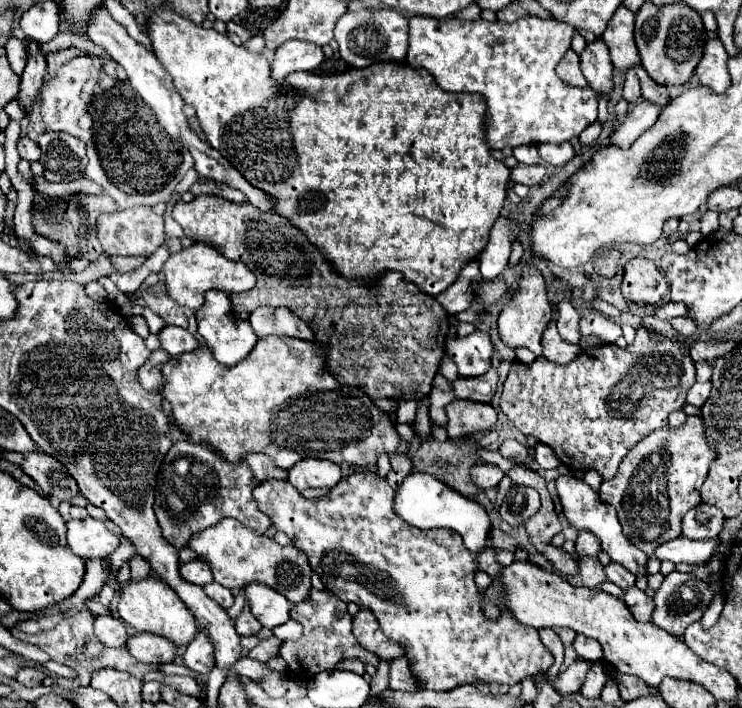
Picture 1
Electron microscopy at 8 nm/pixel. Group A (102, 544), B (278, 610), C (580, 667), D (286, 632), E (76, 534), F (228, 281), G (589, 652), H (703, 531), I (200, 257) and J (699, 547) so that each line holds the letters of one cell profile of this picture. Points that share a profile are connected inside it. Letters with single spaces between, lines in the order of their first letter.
A E
B
C
D
F I
G
H
J

